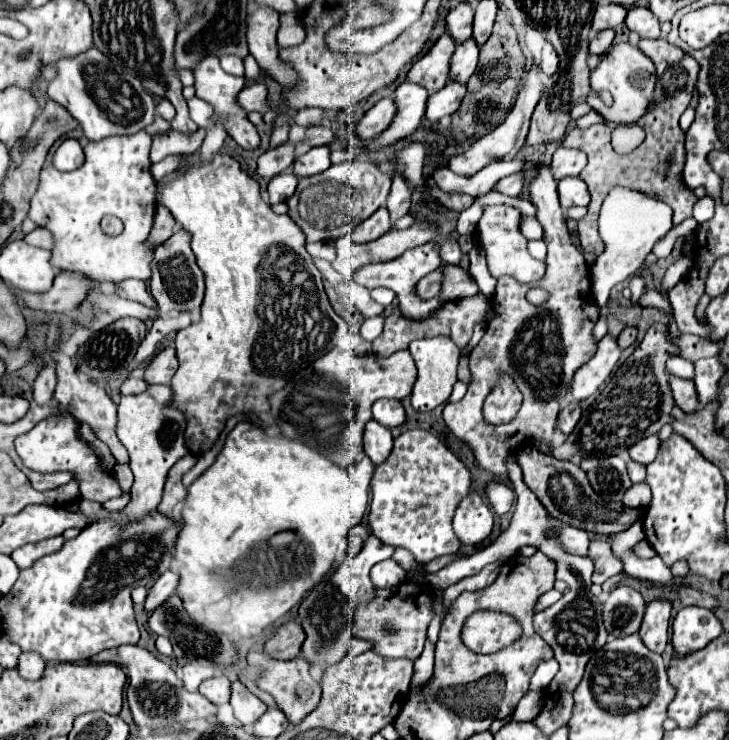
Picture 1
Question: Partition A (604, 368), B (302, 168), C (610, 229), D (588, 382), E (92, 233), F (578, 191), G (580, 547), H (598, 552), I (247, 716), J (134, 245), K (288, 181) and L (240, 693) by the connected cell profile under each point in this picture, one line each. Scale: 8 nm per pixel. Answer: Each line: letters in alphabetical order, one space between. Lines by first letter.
A D
B
C
E J
F
G
H
I L
K

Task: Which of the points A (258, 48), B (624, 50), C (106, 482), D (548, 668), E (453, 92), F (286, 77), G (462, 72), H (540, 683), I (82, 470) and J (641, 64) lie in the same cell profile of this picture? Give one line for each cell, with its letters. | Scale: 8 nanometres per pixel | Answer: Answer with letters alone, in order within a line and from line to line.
A F
B J
C I
D H
E
G

